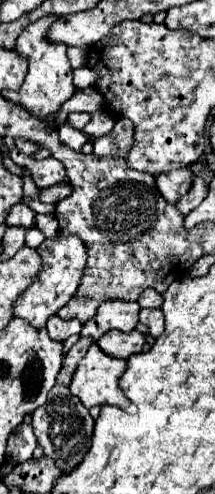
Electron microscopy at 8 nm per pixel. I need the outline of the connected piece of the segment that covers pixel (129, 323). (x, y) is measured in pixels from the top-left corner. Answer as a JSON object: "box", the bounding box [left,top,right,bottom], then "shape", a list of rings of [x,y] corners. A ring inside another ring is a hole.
{"box":[80,301,140,339],"shape":[[[108,301],[100,305],[98,315],[94,315],[80,331],[80,335],[88,335],[92,339],[100,339],[108,329],[120,329],[120,331],[132,331],[138,323],[138,313],[140,305],[128,303],[128,301]]]}

